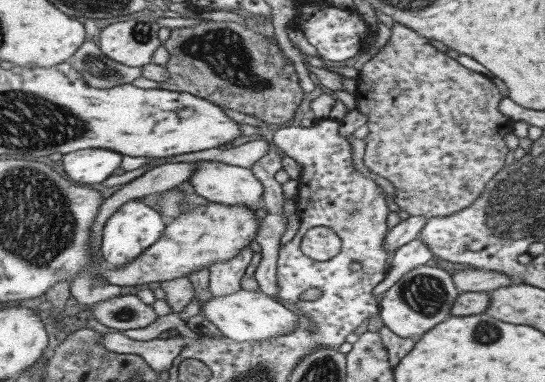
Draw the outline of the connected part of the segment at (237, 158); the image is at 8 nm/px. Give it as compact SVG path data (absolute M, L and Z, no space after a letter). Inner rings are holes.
M256 140L242 144L237 148L230 148L230 150L208 149L200 152L192 152L190 154L179 154L176 156L169 156L164 158L151 158L150 161L144 165L148 167L157 167L165 163L193 163L194 161L208 161L208 162L223 162L232 166L241 166L251 169L252 165L266 156L269 143L265 140Z

